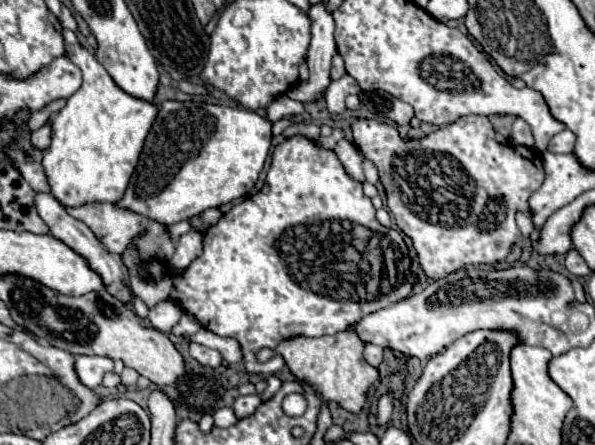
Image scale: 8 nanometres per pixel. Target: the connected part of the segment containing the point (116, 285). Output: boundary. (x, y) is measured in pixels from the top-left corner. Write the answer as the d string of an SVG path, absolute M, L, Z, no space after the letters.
M36 194L36 208L38 208L38 214L44 218L44 222L48 224L52 236L58 238L58 240L62 240L62 242L64 242L66 246L70 246L76 254L80 254L80 256L88 262L88 266L102 278L104 288L106 288L112 296L116 296L116 298L118 298L120 302L124 302L124 304L128 304L128 302L134 298L132 292L130 292L130 288L128 288L128 284L126 284L126 276L124 276L124 272L122 272L120 256L110 254L110 252L102 246L102 242L94 236L94 232L92 232L84 222L72 218L72 216L64 210L64 206L62 206L52 194Z

